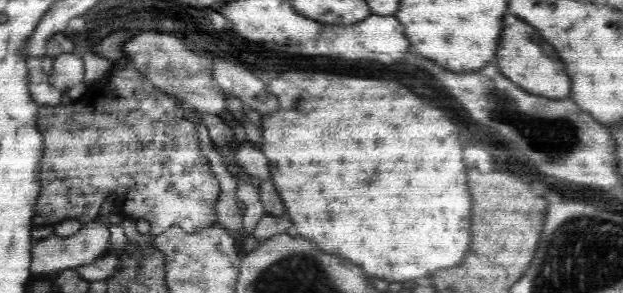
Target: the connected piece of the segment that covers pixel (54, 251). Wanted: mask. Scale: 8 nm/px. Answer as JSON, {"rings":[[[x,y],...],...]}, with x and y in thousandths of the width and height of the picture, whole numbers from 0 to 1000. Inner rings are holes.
{"rings":[[[152,751],[133,768],[120,799],[114,799],[108,812],[83,792],[71,816],[56,819],[48,853],[51,867],[48,925],[53,932],[53,945],[69,945],[69,935],[75,935],[75,928],[85,935],[101,918],[136,908],[136,901],[146,901],[156,881],[162,881],[164,870],[178,863],[173,771]]]}

